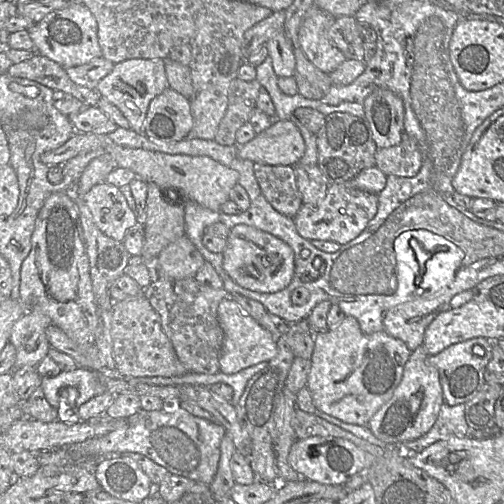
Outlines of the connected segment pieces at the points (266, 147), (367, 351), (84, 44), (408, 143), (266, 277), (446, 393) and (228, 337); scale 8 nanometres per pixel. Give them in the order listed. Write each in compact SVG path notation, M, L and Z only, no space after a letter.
M291 120L274 122L251 141L238 146L238 157L254 163L295 166L305 153L305 141Z
M345 316L334 329L314 333L314 341L307 377L307 388L314 406L345 423L368 425L400 383L404 365L412 351L402 340L385 332L365 334L351 316Z
M84 4L49 13L41 21L36 22L29 29L29 33L37 52L63 68L80 66L102 56L96 18Z
M404 132L403 139L398 145L377 148L375 166L386 176L413 177L422 166L422 154L415 140Z
M246 224L230 229L222 252L223 269L239 286L251 291L274 293L287 287L294 275L294 252L280 238Z
M475 337L453 344L436 355L428 357L428 363L439 373L444 402L450 406L465 404L485 384L484 371L492 357L493 342L484 337Z
M230 296L219 303L217 314L224 333L219 357L221 373L234 374L249 366L268 362L276 356L276 337L247 314Z

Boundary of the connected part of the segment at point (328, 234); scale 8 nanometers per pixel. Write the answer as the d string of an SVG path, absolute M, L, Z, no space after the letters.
M346 181L329 185L325 197L318 204L303 204L293 220L298 234L304 239L344 245L360 235L375 216L377 208L377 194L357 188L353 181Z

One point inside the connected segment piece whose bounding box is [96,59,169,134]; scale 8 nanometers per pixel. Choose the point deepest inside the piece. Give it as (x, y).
(132, 84)

